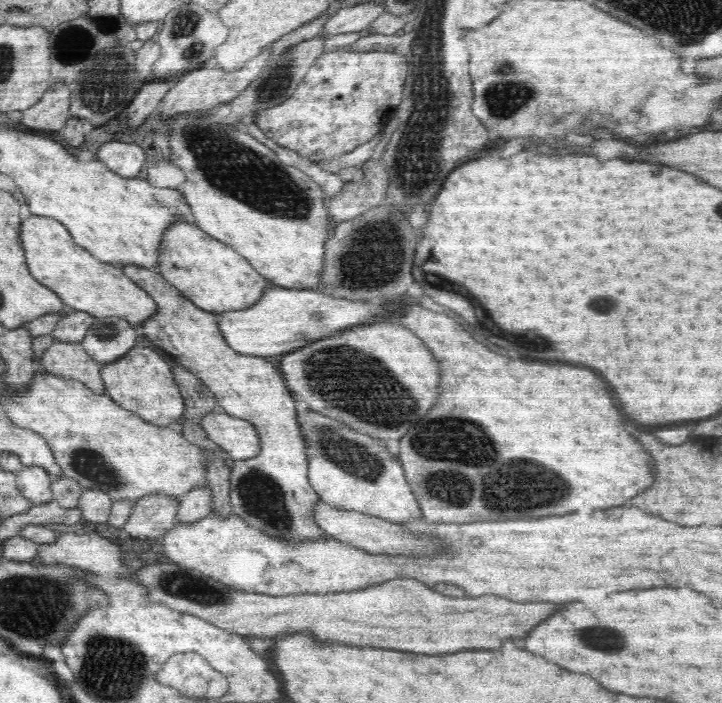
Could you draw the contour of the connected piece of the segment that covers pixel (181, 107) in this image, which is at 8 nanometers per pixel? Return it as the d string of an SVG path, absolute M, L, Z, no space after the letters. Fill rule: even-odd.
M264 48L264 52L260 52L256 58L248 60L242 69L236 72L224 72L220 68L208 68L208 64L202 65L202 68L192 72L186 72L177 78L174 87L164 96L162 100L162 118L174 116L174 114L182 114L182 112L203 111L213 108L216 105L230 103L236 99L246 86L249 86L260 75L260 70L266 66L268 56L270 56L270 48Z

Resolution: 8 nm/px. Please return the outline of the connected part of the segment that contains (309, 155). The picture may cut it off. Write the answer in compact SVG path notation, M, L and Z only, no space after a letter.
M351 48L324 51L306 74L301 84L286 102L257 112L255 127L276 144L296 151L312 162L320 162L352 152L359 144L374 138L388 124L402 102L403 88L408 77L406 57L398 52L362 51Z

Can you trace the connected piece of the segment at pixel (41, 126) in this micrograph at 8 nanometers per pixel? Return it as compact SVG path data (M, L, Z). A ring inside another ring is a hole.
M62 80L53 81L49 90L36 105L22 111L19 127L43 135L62 130L71 117L70 98L69 86Z

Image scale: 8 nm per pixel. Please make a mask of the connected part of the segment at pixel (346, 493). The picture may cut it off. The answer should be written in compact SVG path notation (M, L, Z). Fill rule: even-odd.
M308 409L306 413L297 413L297 421L301 435L305 441L306 456L308 457L307 477L319 498L342 510L356 511L365 515L383 518L393 523L406 523L422 519L422 511L413 493L413 488L407 483L403 466L386 445L380 440L355 432L346 423L331 419L322 413Z

